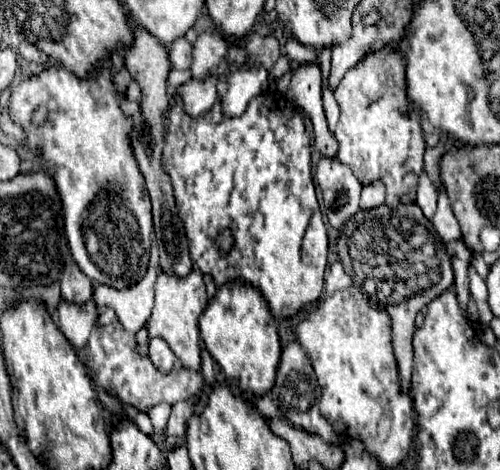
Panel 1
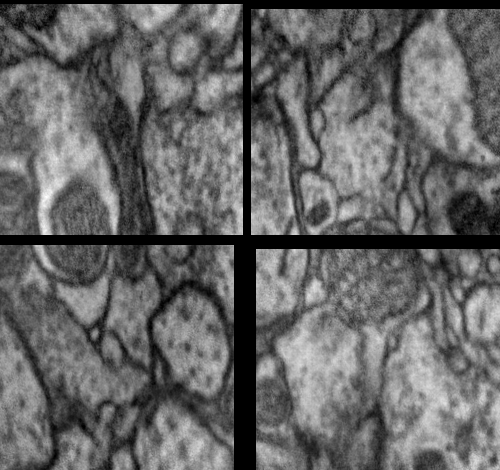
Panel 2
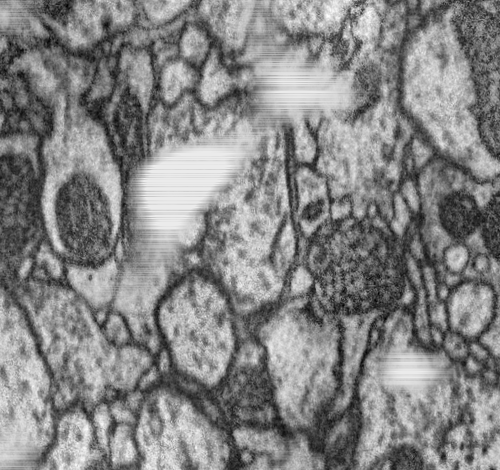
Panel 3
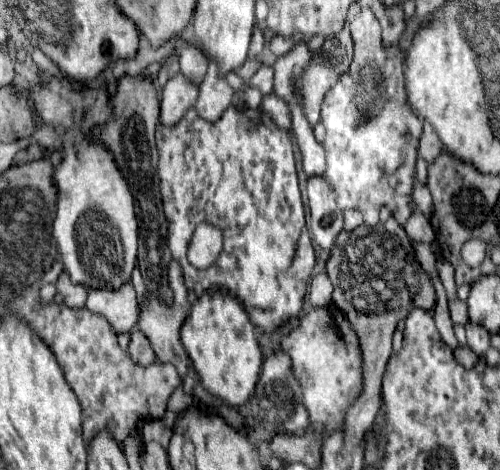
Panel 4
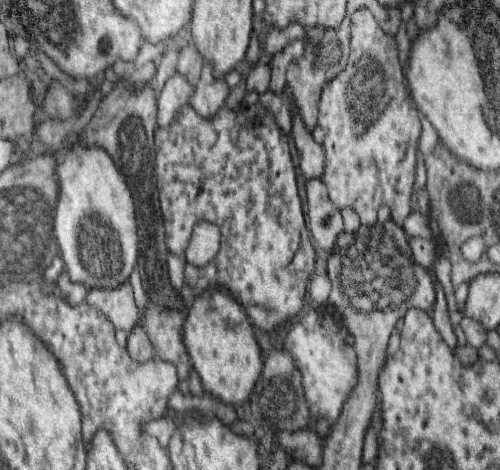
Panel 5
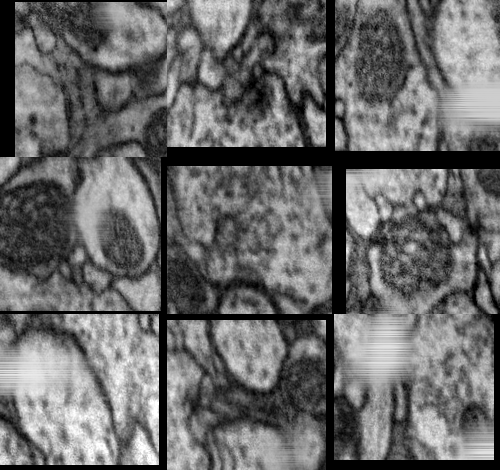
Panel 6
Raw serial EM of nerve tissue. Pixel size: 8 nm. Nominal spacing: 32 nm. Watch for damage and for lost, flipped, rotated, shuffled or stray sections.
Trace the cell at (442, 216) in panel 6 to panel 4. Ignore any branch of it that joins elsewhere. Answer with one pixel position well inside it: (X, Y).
(425, 255)

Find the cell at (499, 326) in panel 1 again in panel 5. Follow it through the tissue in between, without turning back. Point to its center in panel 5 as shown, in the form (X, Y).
(476, 335)

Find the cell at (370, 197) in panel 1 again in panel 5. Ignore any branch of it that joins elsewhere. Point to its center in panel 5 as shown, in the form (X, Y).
(352, 221)

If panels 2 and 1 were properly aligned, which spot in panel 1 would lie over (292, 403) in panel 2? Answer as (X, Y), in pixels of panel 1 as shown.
(321, 389)

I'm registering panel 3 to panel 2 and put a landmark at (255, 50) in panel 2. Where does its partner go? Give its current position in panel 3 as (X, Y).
(258, 42)

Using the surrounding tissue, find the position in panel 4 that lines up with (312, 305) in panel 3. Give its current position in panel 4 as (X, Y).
(335, 314)

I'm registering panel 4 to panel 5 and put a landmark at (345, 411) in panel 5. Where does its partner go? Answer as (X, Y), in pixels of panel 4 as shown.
(345, 411)

